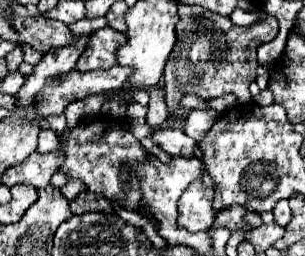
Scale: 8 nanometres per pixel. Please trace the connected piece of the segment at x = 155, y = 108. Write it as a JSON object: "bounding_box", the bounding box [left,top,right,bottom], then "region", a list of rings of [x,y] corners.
{"bounding_box":[147,87,167,127],"region":[[[157,87],[149,91],[151,101],[149,101],[149,113],[147,113],[147,121],[153,127],[161,127],[161,123],[167,119],[167,107],[165,107],[165,89]]]}

